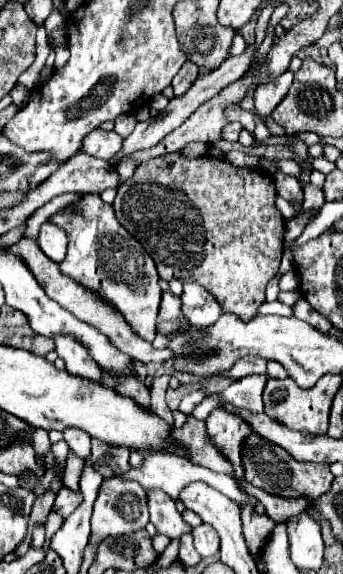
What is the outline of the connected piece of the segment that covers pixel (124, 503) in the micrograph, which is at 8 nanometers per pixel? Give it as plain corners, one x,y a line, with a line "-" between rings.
108,478
108,480
104,480
102,488
100,488
100,494
98,494
96,502
94,502
90,544
98,544
106,536
122,536
122,534
130,534
130,532
146,528
146,524
150,522
146,502
148,502
146,492
138,482
124,480
124,478

